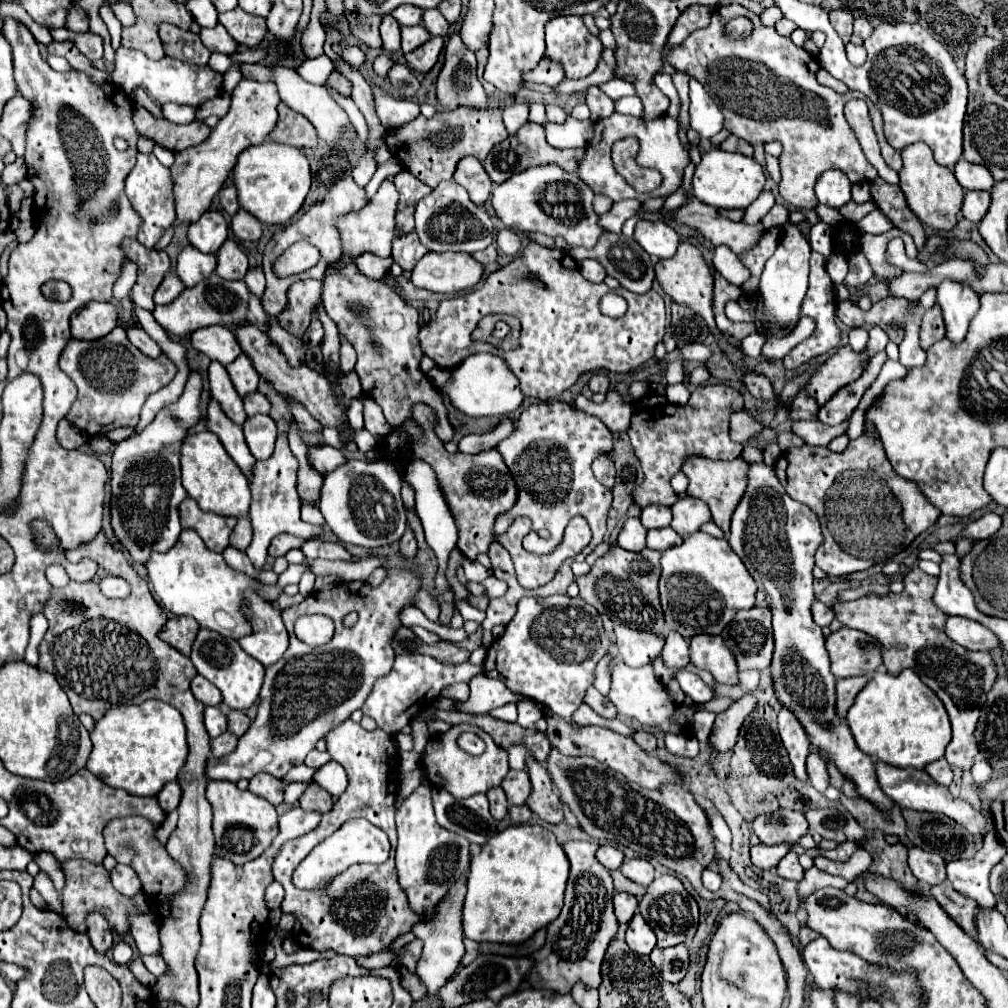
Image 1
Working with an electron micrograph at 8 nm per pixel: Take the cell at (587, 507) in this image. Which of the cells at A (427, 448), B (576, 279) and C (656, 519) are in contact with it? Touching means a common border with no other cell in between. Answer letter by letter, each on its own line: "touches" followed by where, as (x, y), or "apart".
A: touches (511, 477)
B: touches (547, 400)
C: apart

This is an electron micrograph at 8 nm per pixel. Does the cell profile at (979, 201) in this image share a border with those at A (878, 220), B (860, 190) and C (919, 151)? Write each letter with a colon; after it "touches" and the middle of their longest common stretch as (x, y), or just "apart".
A: apart
B: apart
C: touches (962, 203)

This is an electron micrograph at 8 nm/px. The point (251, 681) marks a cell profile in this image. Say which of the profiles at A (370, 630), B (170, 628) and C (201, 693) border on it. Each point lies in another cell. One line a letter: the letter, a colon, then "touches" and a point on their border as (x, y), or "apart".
A: touches (261, 685)
B: touches (193, 641)
C: touches (212, 684)

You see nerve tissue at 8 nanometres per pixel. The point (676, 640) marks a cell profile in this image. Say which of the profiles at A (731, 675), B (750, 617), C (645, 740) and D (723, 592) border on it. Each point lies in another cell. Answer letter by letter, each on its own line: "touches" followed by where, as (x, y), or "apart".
A: touches (689, 650)
B: apart
C: apart
D: touches (678, 632)

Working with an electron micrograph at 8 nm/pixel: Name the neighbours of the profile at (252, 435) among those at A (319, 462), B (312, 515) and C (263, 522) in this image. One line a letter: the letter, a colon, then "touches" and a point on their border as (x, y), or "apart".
A: apart
B: apart
C: touches (272, 453)

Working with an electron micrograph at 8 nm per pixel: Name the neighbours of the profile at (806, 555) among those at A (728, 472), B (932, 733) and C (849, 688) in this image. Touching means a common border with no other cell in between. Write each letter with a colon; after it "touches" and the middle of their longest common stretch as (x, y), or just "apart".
A: touches (740, 499)
B: touches (855, 741)
C: touches (836, 699)

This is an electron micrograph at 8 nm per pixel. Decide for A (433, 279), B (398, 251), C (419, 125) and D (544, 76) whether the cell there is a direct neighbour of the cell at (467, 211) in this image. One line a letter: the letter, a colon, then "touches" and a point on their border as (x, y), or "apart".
A: touches (450, 251)
B: touches (420, 241)
C: touches (442, 181)
D: apart

